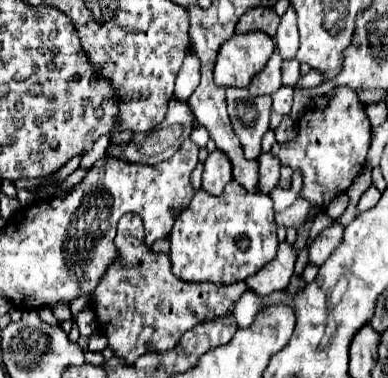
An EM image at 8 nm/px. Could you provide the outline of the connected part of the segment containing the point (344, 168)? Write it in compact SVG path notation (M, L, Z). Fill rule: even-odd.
M337 87L329 105L325 109L309 109L297 127L297 137L289 143L273 143L271 153L279 159L281 167L291 167L301 173L303 189L299 197L307 199L313 209L325 211L331 199L345 193L363 169L371 143L371 125L357 93L347 87Z

